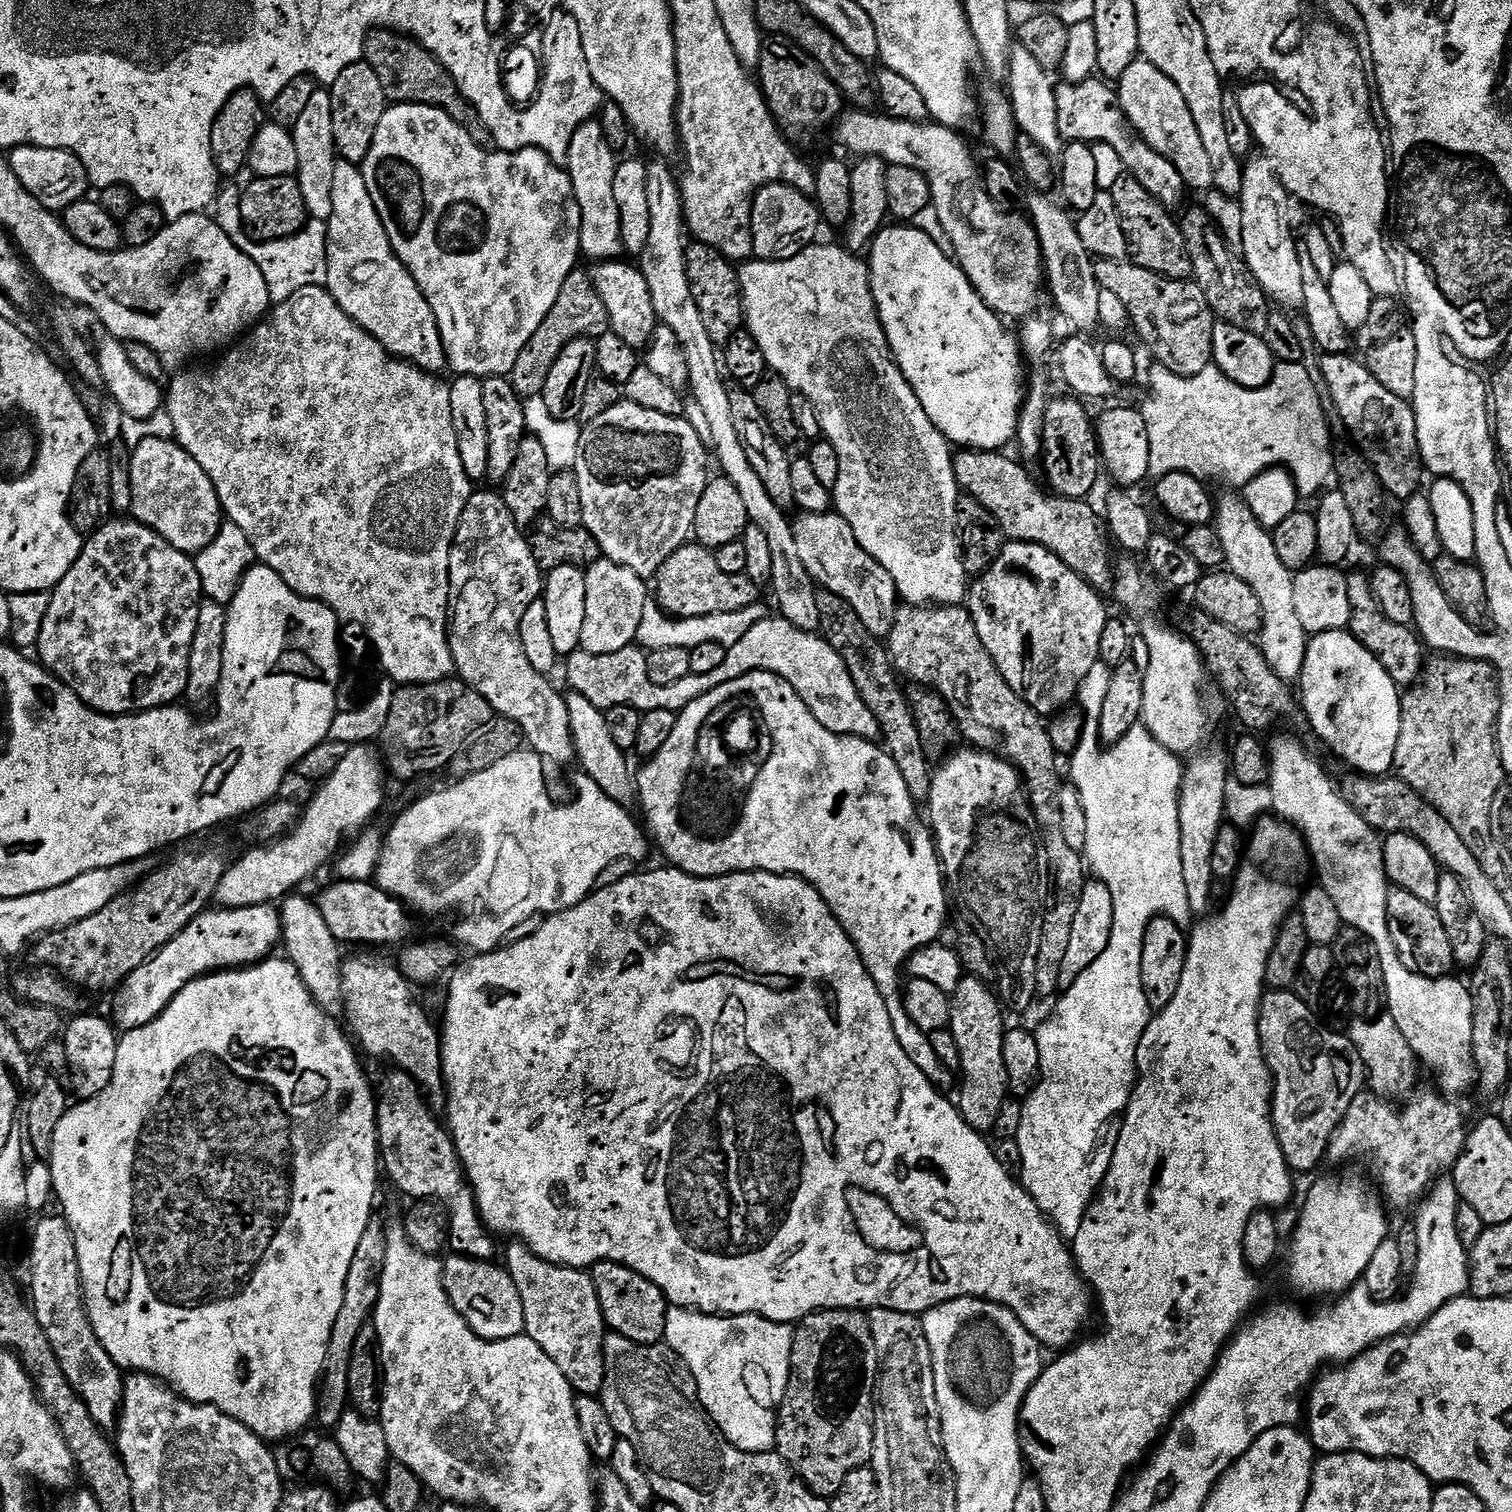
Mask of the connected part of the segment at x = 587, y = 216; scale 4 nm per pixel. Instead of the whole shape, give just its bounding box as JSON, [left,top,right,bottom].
[566,121,624,262]

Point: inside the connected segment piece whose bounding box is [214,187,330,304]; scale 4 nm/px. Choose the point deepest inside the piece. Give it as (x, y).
(282, 261)

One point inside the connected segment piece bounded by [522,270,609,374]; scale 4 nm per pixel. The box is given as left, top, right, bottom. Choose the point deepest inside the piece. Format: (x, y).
(580, 313)

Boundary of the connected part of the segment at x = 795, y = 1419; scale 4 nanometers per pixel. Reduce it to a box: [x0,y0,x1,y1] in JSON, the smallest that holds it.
[775,1308,881,1496]

